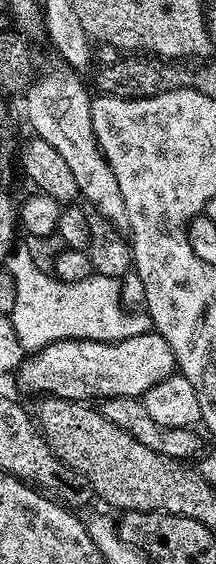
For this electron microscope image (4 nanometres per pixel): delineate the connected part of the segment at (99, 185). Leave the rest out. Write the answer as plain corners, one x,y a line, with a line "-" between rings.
68,67
60,68
49,69
42,77
40,74
24,94
29,125
36,136
51,143
51,147
55,147
55,151
59,151
59,155
63,155
63,160
71,166
75,183
79,183
81,197
89,200
92,208
102,213
114,227
128,230
127,203
123,203
123,194
119,192
119,179
115,179
115,171
111,171
95,139
91,92
81,82
80,72

